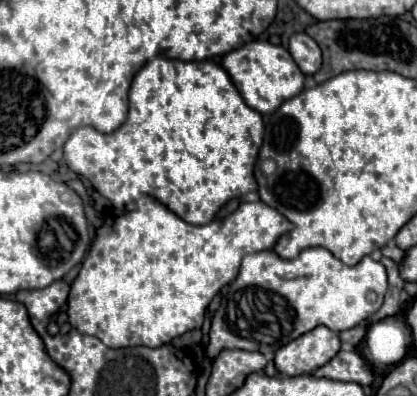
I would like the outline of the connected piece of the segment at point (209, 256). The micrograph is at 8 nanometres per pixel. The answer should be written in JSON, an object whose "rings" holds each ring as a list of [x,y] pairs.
{"rings":[[[143,196],[139,208],[109,216],[89,254],[83,260],[81,272],[71,284],[69,292],[69,322],[79,332],[97,336],[105,346],[163,346],[173,338],[201,328],[205,310],[215,294],[231,284],[239,274],[239,264],[245,254],[269,250],[281,234],[289,232],[293,224],[265,202],[241,202],[239,208],[225,220],[213,220],[203,226],[193,226],[181,220],[165,204],[151,196]]]}

